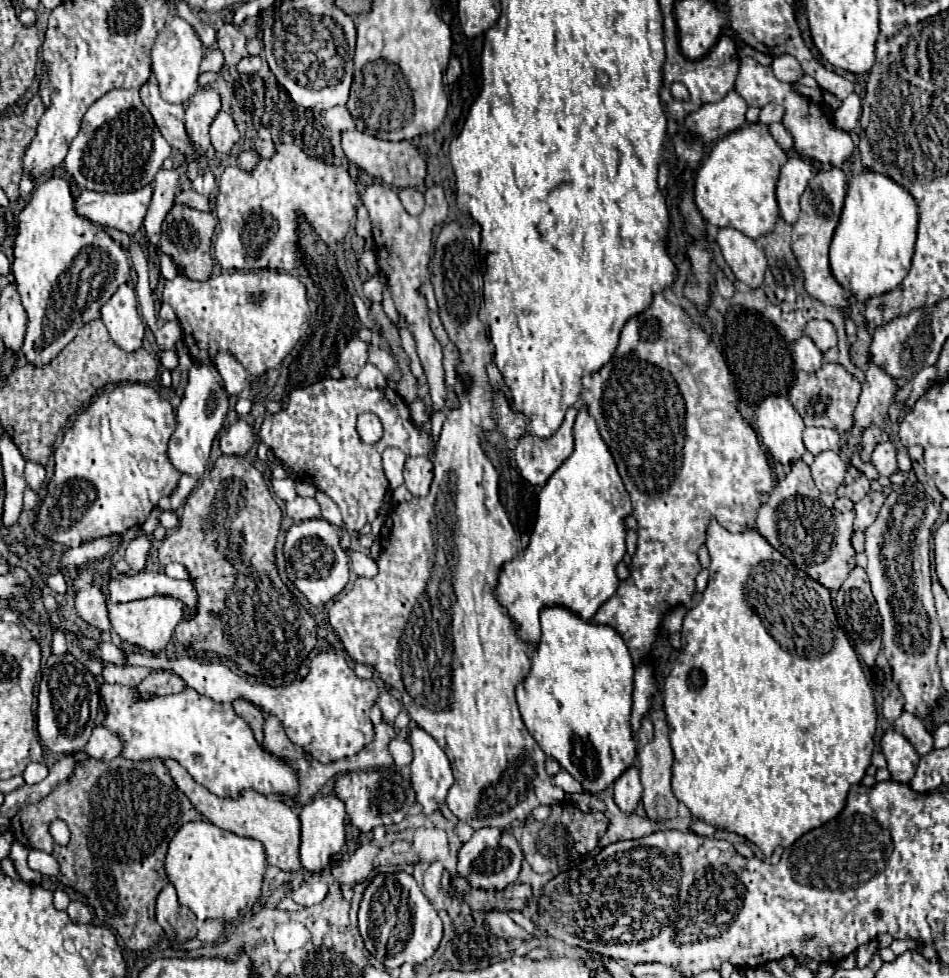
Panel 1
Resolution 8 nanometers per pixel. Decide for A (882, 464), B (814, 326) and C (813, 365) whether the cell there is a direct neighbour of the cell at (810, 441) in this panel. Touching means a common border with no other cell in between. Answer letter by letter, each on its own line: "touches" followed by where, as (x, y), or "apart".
A: apart
B: apart
C: apart

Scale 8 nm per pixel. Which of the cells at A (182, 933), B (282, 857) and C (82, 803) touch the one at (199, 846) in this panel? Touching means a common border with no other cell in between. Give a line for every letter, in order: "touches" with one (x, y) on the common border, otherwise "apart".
A: touches (181, 903)
B: touches (240, 835)
C: touches (168, 844)

